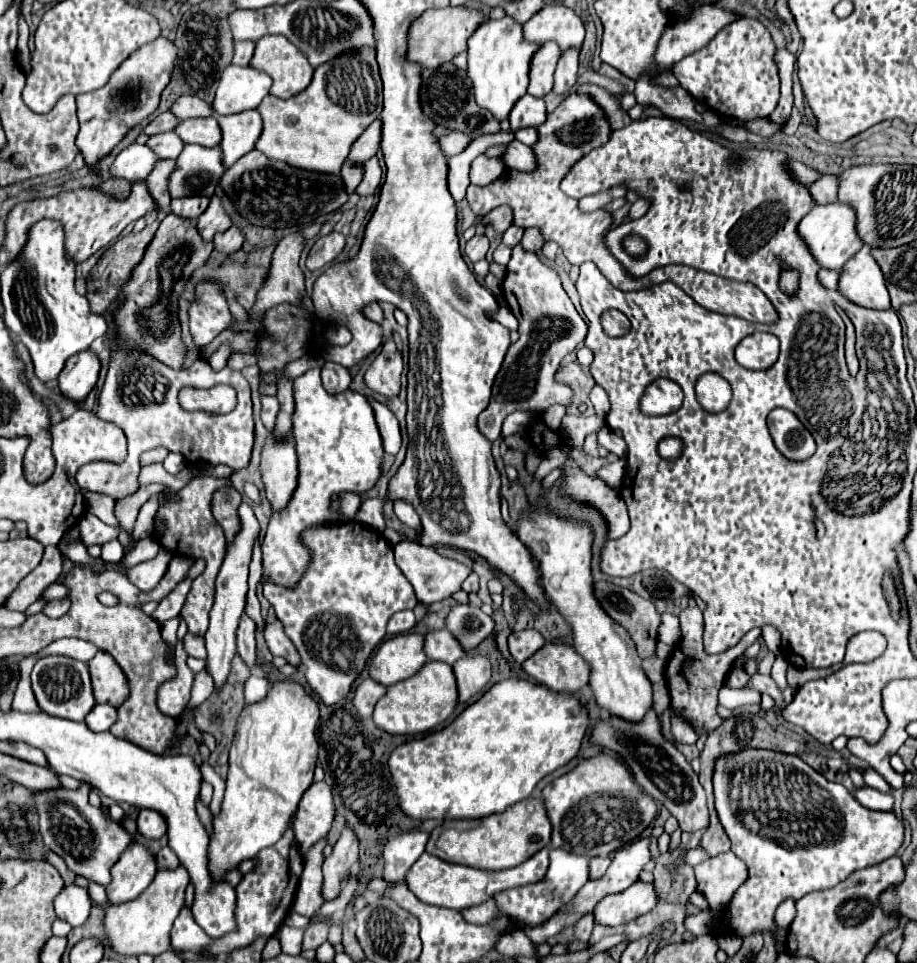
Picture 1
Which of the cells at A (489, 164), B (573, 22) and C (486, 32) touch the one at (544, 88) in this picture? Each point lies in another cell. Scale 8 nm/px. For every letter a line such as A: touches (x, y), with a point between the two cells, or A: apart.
A: apart
B: touches (556, 43)
C: touches (529, 67)

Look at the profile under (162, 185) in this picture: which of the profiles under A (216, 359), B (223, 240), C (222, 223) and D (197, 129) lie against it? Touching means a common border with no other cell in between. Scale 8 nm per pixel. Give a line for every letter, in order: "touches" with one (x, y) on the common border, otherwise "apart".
A: apart
B: apart
C: apart
D: apart

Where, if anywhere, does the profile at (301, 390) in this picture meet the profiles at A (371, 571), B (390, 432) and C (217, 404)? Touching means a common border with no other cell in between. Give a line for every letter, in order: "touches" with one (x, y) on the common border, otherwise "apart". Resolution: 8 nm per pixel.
A: touches (311, 556)
B: touches (376, 424)
C: apart

